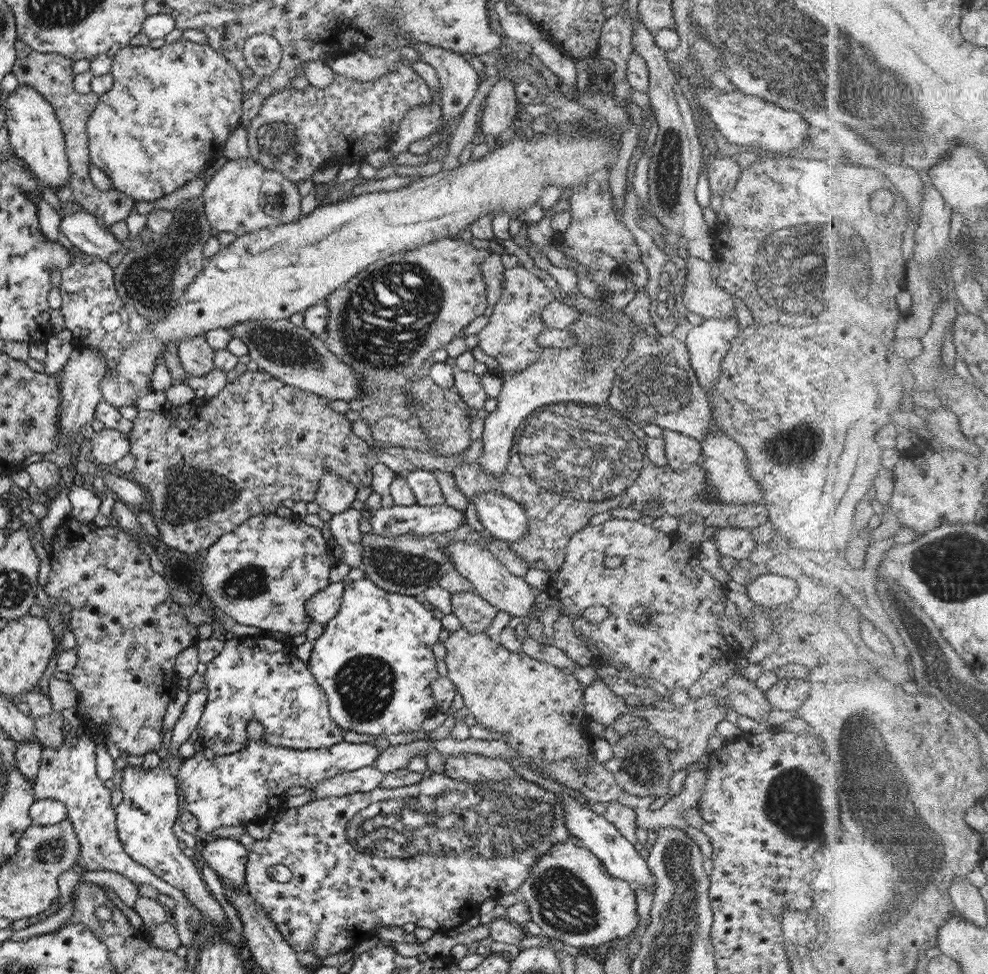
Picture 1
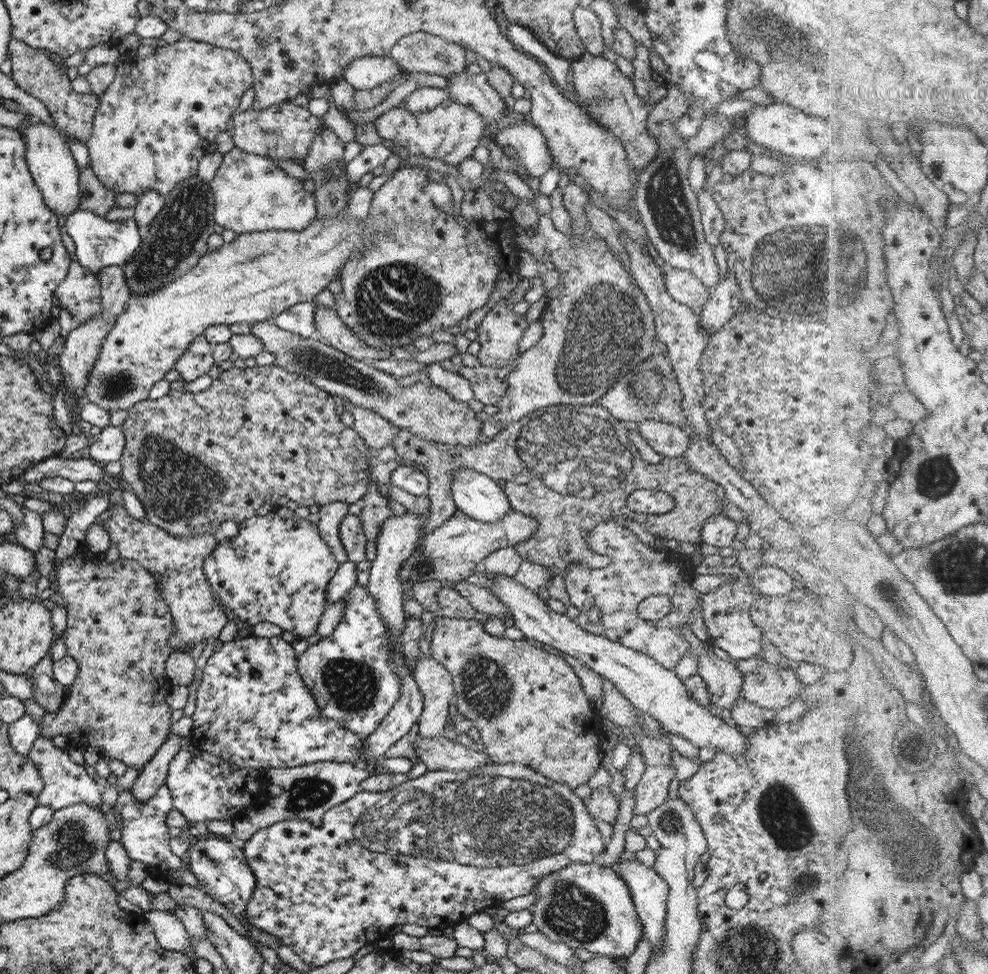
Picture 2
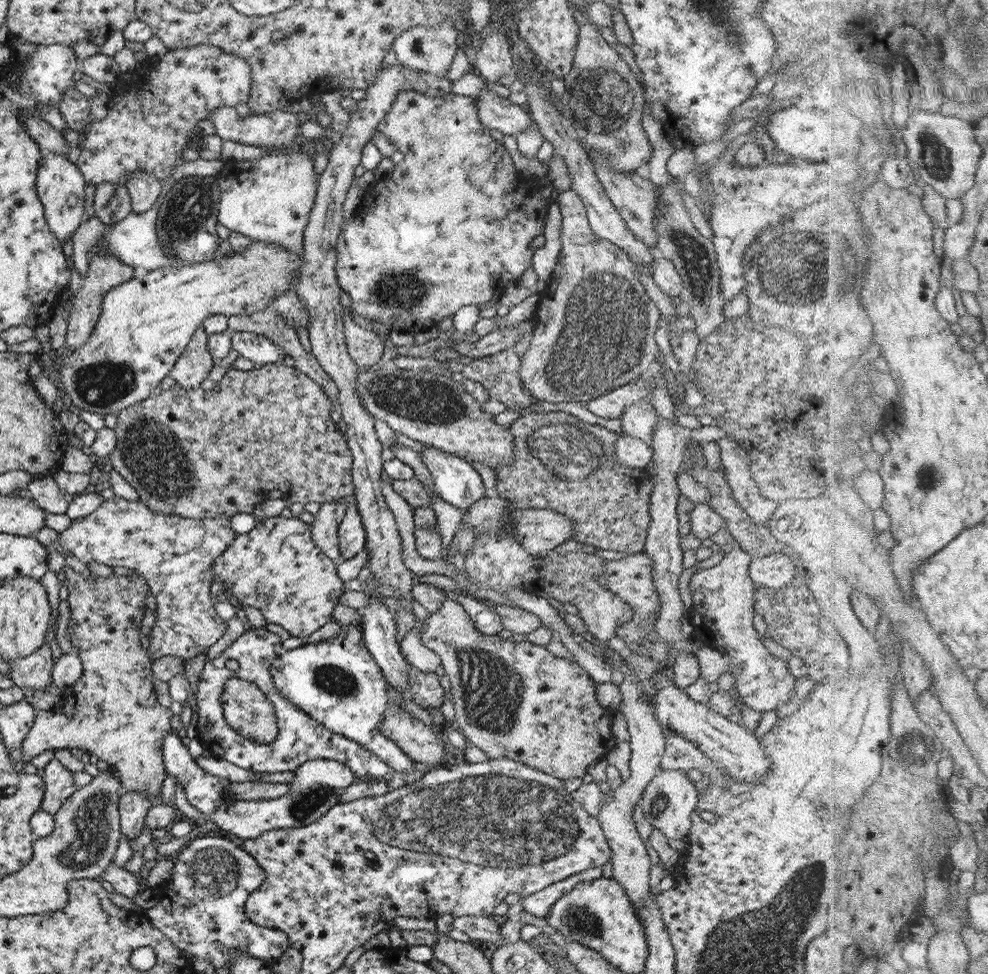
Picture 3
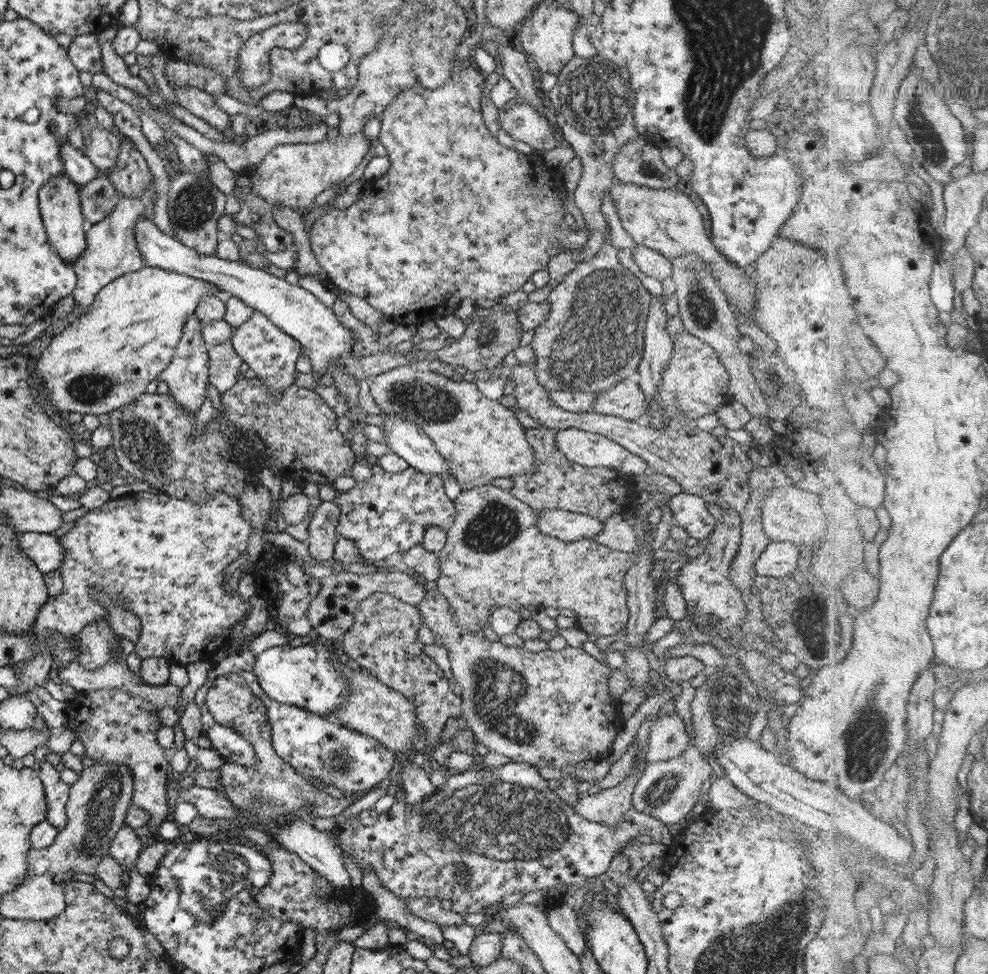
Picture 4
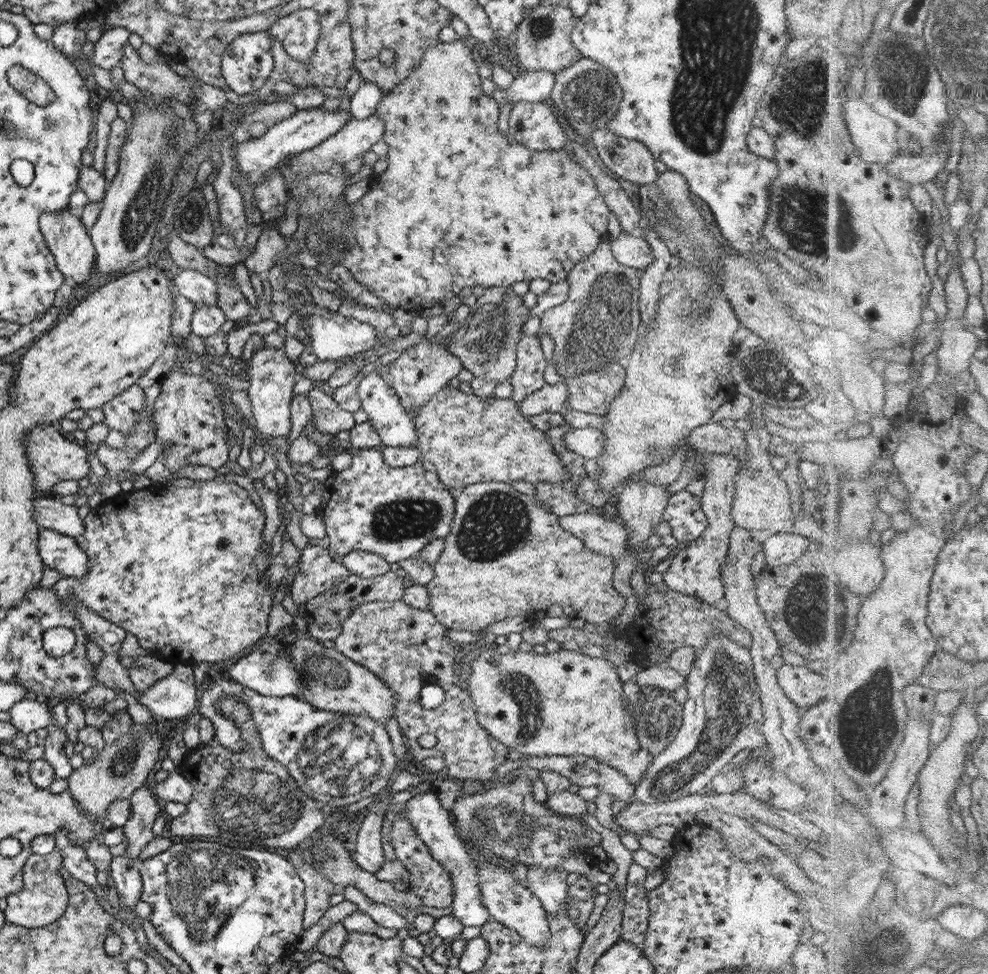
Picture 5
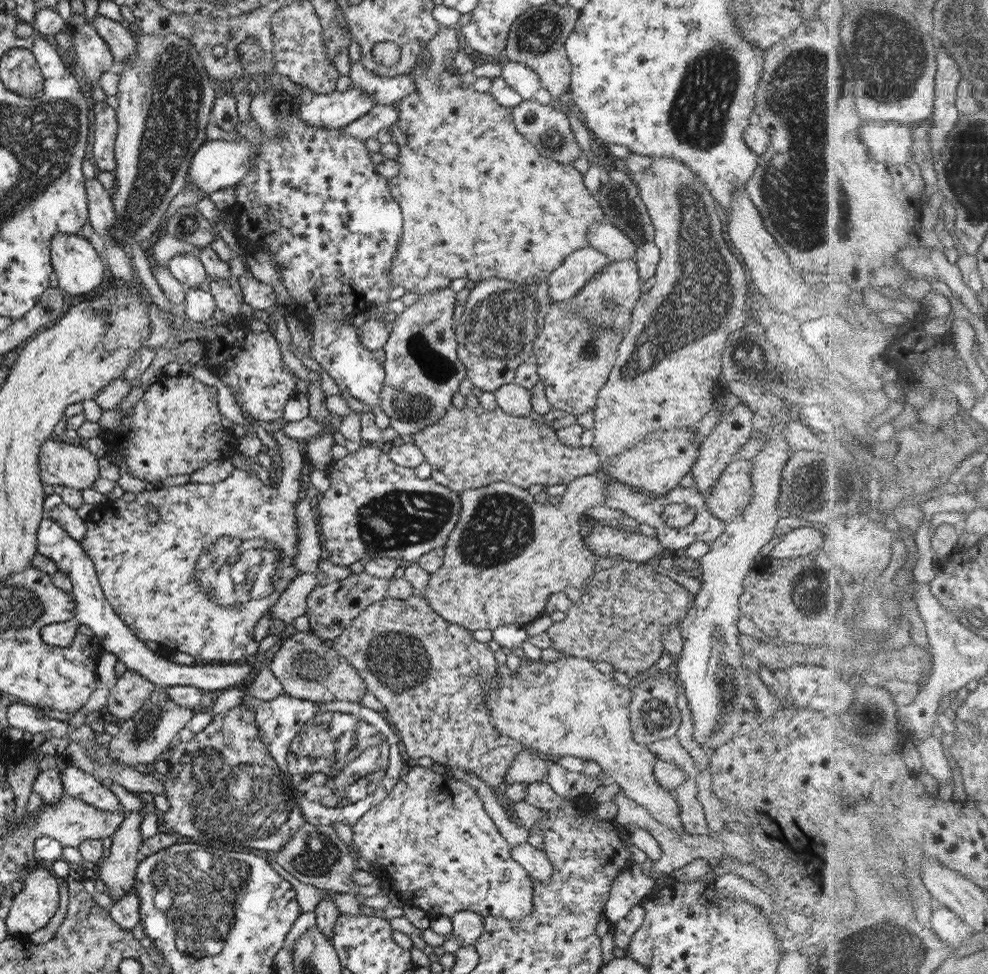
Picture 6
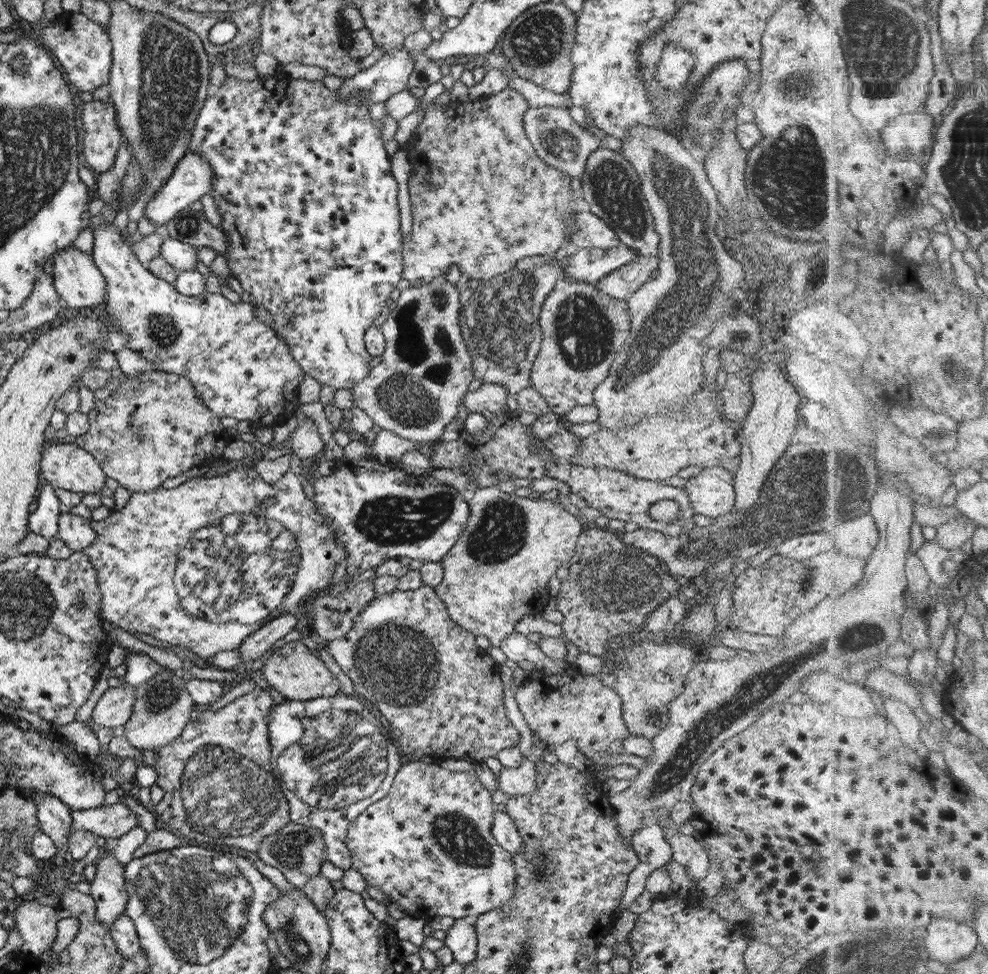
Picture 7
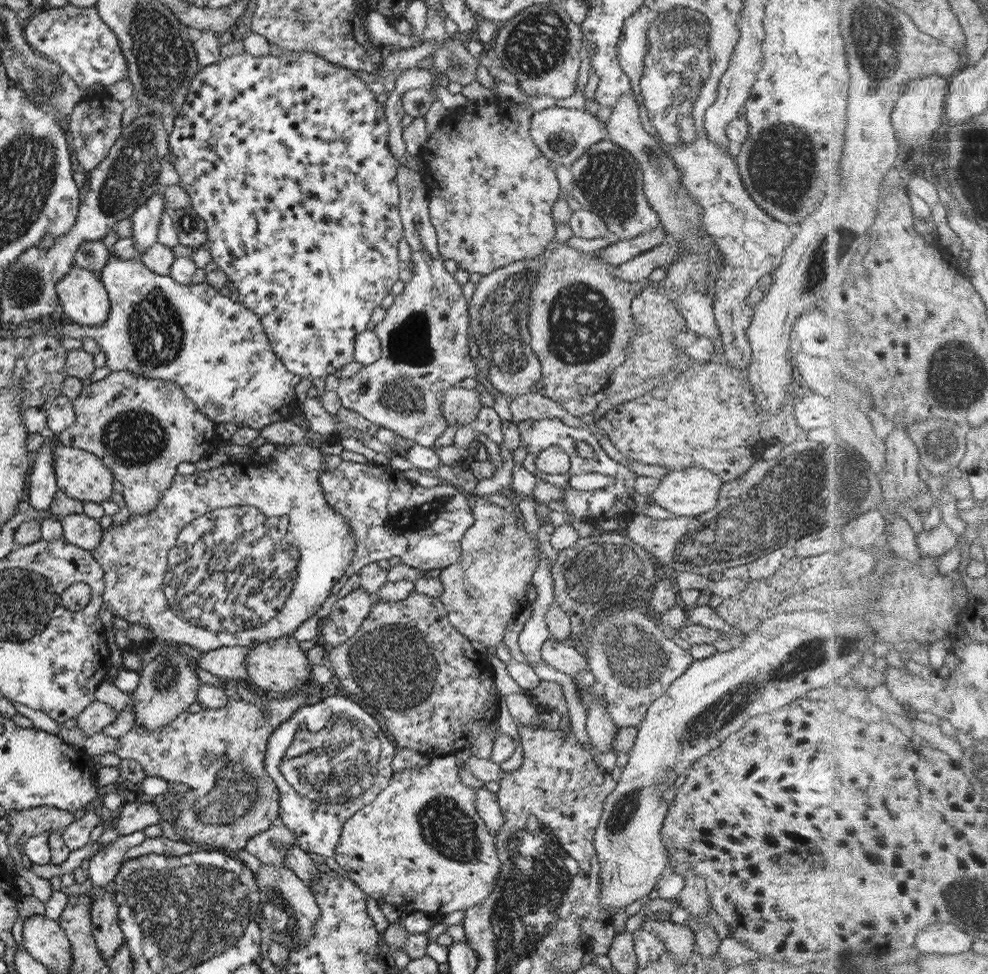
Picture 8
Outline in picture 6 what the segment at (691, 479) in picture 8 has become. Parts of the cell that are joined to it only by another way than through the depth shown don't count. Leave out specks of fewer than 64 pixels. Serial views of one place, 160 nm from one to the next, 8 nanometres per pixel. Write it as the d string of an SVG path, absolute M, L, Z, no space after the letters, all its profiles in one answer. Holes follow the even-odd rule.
M752 460L731 461L709 491L706 506L719 520L731 520L741 514L751 499Z

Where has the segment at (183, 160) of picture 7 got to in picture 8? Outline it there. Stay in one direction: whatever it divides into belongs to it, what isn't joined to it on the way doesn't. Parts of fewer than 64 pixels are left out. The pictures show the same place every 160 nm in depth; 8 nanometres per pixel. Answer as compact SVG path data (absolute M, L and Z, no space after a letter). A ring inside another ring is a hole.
M158 191L129 216L131 223L131 236L129 238L135 242L139 254L143 254L156 242L159 216L168 211L169 209L163 204L161 191Z

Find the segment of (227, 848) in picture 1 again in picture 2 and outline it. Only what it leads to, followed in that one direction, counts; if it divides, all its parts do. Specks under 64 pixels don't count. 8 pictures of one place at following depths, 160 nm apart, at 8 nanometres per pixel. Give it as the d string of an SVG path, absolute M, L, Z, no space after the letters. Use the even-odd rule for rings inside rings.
M217 836L214 838L198 837L189 847L187 860L189 864L186 868L189 868L191 874L195 875L199 889L231 910L233 916L242 925L247 901L255 888L255 877L247 866L242 850L226 839L217 839Z

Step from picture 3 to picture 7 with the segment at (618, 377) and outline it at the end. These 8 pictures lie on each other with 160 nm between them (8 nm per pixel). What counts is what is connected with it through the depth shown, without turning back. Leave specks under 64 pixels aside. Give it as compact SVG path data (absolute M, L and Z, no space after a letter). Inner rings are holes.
M658 256L639 257L609 272L597 281L594 287L617 300L631 301L633 293L650 279L651 271L658 264Z

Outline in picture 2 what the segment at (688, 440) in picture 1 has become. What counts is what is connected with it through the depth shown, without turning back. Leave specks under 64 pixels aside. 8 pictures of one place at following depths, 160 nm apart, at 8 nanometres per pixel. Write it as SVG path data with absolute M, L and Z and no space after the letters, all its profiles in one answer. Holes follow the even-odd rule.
M659 420L636 423L637 432L657 454L663 458L681 457L689 446L687 434L678 426Z

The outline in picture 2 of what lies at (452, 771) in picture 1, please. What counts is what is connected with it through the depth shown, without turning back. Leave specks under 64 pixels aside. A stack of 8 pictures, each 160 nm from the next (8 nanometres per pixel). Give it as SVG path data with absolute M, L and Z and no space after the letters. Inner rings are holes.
M449 732L433 736L431 739L418 734L413 745L413 752L426 766L427 771L453 770L461 772L464 770L467 772L491 763L479 750L468 751L465 747L455 743Z

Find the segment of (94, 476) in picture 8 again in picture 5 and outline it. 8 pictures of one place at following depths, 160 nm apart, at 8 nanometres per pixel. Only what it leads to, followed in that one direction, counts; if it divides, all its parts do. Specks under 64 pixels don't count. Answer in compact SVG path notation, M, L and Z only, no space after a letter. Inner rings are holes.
M40 424L24 432L24 454L33 473L34 490L51 490L54 484L63 480L81 480L88 476L90 469L87 463L85 448L61 437L57 425Z

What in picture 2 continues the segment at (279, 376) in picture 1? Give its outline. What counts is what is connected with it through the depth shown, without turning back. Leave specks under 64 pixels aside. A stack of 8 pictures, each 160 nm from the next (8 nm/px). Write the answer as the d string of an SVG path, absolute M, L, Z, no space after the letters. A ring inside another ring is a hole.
M272 320L252 323L250 334L263 343L263 352L275 357L274 365L308 378L309 382L333 396L340 396L359 408L367 408L386 418L395 428L407 429L423 440L441 444L473 446L481 442L481 421L475 417L475 407L469 402L457 402L450 394L430 381L419 381L401 387L397 377L374 369L367 361L357 360L323 344L317 337L301 338L279 330Z

